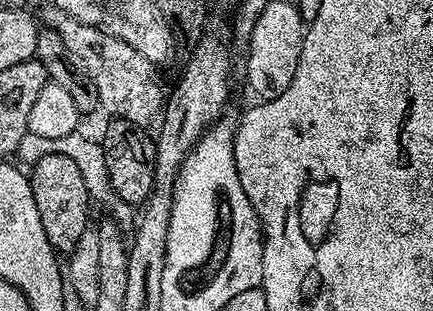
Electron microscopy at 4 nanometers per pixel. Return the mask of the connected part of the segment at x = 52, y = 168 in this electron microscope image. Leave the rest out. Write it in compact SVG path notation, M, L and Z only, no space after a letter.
M48 154L34 165L29 175L29 184L35 193L35 205L39 209L39 221L43 221L43 233L47 233L47 241L51 241L54 251L70 253L75 249L79 237L83 237L83 233L91 225L91 196L83 181L83 173L79 173L79 165L75 165L71 157Z

